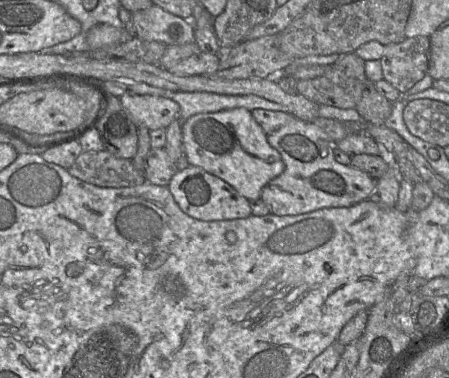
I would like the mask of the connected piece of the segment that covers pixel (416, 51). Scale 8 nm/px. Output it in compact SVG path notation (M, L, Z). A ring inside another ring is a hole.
M417 36L413 38L406 38L401 43L385 46L384 53L380 59L383 79L400 93L406 93L428 74L429 60L429 37Z

